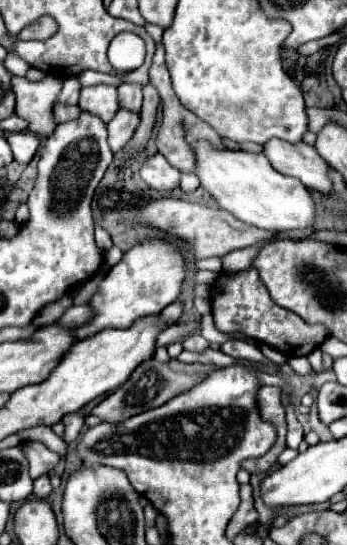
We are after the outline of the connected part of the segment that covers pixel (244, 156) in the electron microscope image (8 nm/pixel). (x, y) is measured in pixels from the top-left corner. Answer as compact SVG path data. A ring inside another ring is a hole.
M208 142L196 146L198 178L206 192L210 192L218 206L234 214L238 220L270 232L288 232L314 228L316 202L310 190L300 180L276 172L264 154L216 150Z

